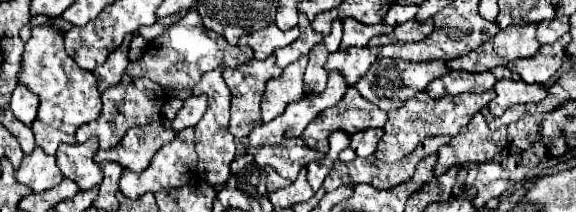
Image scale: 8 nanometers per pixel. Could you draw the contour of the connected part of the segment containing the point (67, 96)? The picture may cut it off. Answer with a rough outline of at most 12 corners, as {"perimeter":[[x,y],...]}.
{"perimeter":[[33,29],[19,83],[41,99],[35,143],[55,155],[101,113],[97,77],[63,35]]}

